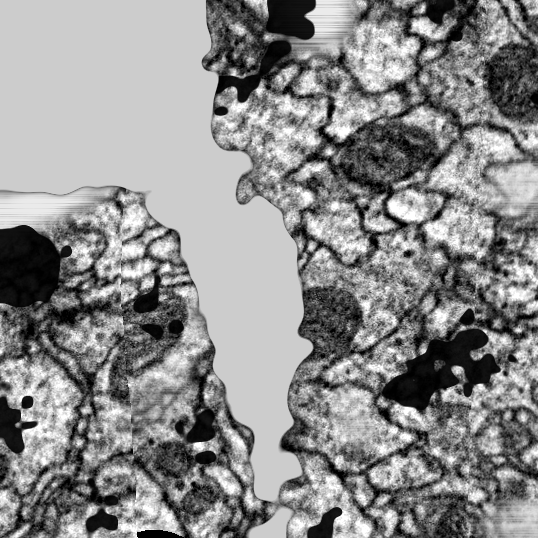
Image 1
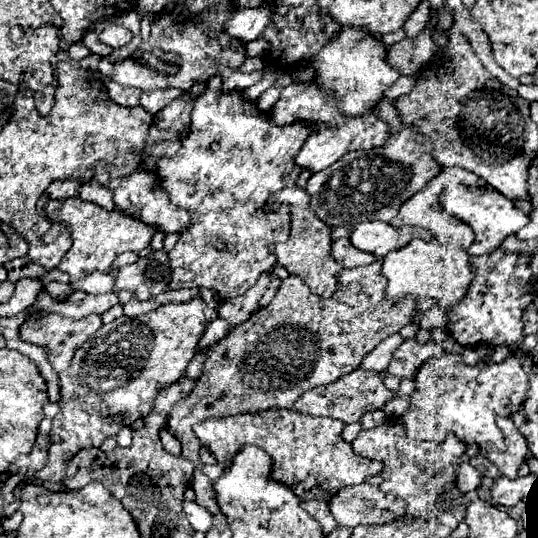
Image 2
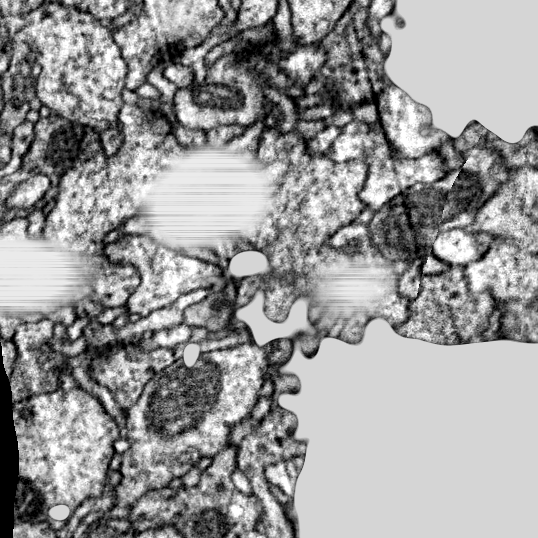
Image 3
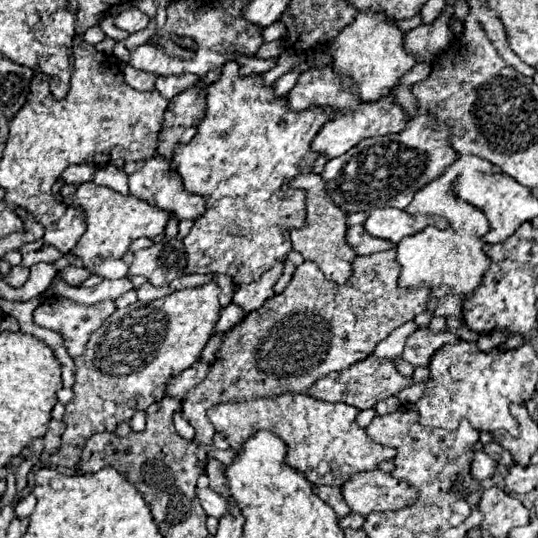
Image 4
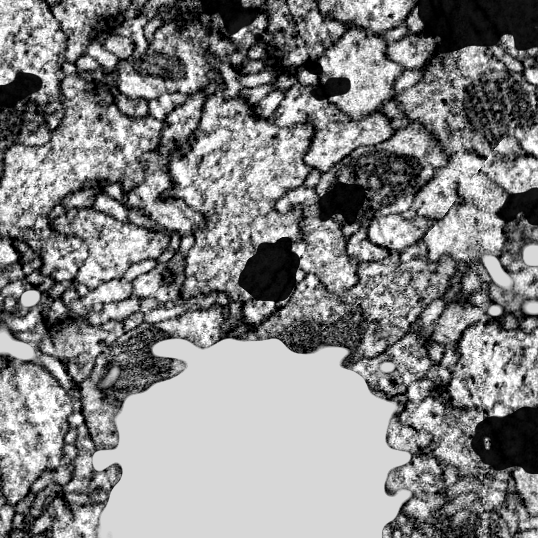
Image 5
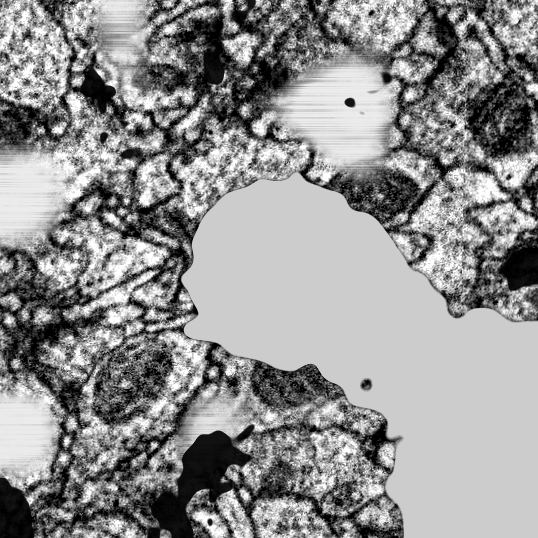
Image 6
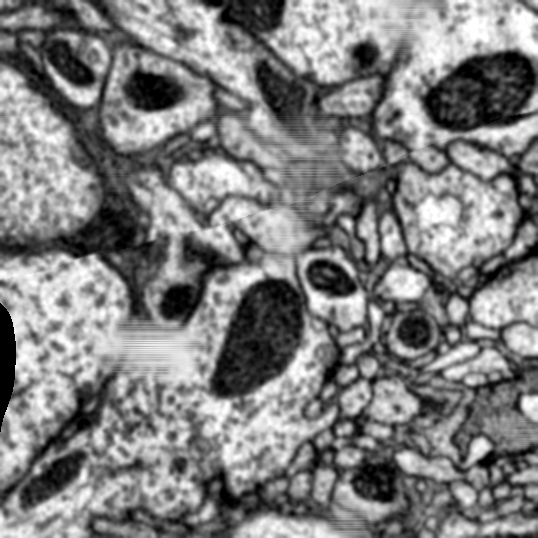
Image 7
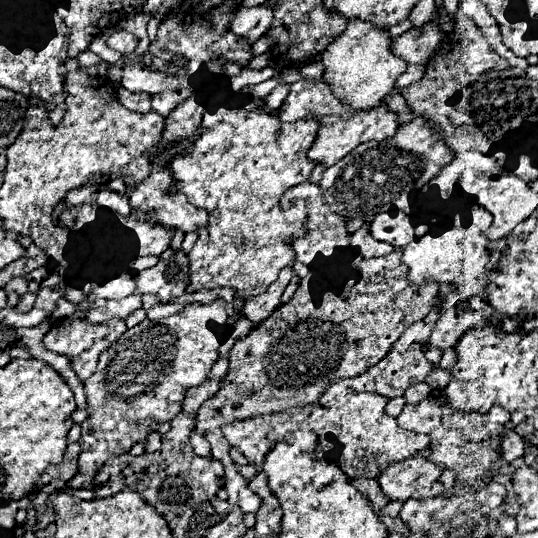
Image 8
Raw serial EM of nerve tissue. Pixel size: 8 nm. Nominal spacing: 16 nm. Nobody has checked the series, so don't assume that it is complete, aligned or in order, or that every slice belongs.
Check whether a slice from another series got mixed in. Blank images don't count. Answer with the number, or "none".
7

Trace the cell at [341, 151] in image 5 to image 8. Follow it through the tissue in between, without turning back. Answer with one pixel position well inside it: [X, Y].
[340, 132]

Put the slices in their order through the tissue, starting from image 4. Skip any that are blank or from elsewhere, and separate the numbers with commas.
4, 2, 8, 5, 3, 1, 6

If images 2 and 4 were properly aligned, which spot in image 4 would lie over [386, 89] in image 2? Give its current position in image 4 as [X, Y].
[402, 76]

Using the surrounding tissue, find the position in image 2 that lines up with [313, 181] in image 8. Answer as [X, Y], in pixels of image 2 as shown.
[298, 187]

